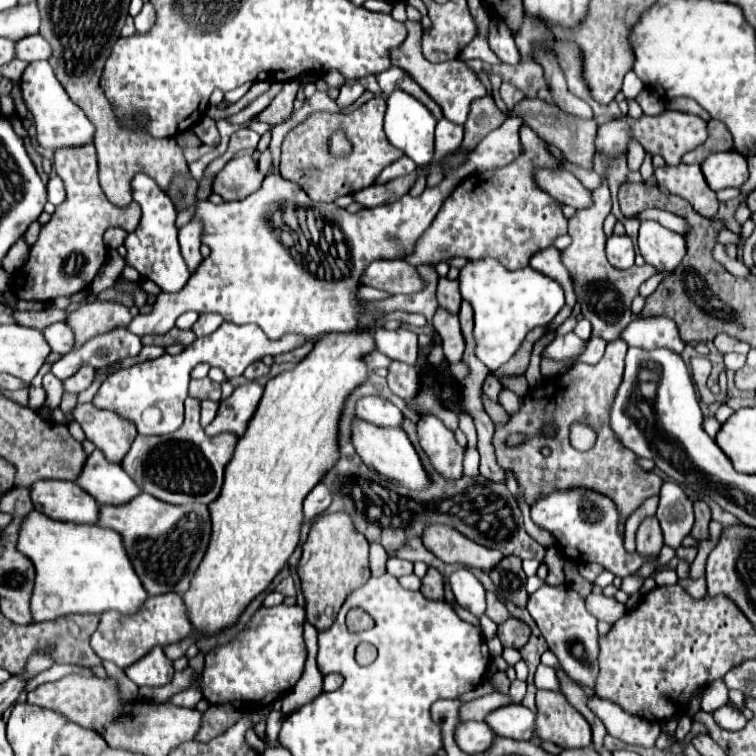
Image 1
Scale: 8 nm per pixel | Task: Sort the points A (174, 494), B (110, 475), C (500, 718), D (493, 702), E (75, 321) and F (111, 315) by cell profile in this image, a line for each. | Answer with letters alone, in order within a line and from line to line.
A
B
C
D
E F

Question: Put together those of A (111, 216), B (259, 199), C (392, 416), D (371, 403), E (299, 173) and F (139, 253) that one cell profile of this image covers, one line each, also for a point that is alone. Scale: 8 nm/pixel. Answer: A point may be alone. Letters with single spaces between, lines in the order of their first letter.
A
B
C D
E
F

